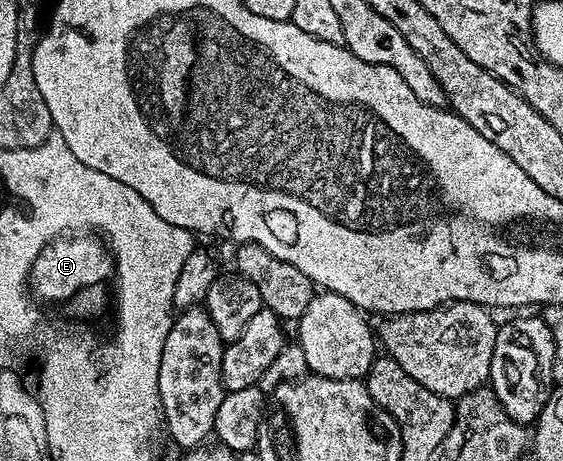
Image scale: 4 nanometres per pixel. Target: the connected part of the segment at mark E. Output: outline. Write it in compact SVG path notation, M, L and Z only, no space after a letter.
M74 233L69 237L56 238L47 247L40 249L36 261L32 261L28 287L35 300L51 299L54 303L61 299L62 302L69 301L78 291L105 284L105 279L109 275L111 278L115 271L116 260L97 234Z

